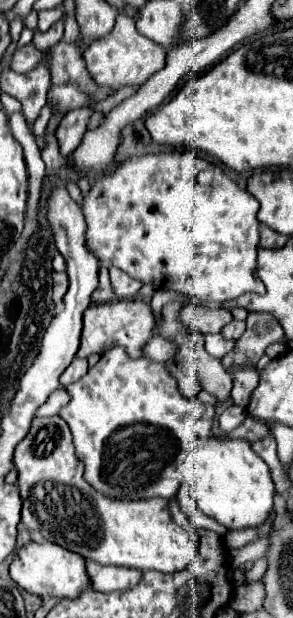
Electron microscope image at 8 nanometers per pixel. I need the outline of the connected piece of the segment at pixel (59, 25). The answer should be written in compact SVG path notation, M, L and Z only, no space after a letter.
M60 19L46 32L35 31L33 36L33 43L37 49L44 51L55 44L57 44L63 37L64 22Z

